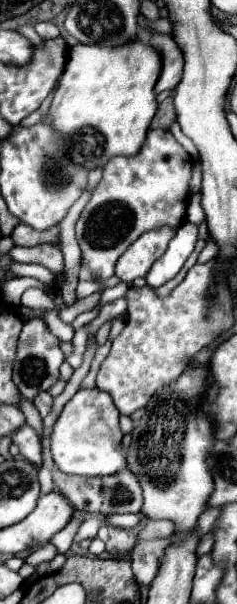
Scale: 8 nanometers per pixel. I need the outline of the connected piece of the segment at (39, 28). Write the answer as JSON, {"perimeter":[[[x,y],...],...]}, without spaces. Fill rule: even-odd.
{"perimeter":[[[49,21],[37,23],[37,25],[35,25],[35,31],[37,31],[37,35],[39,35],[41,39],[45,39],[45,41],[51,41],[51,39],[57,39],[57,37],[59,37],[59,29],[57,29],[53,23],[49,23]]]}

